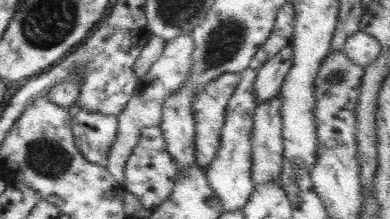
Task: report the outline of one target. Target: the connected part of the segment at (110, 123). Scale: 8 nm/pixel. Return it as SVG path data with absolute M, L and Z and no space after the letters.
M84 109L78 110L71 122L78 152L88 162L105 167L110 146L116 138L118 123L111 115Z

